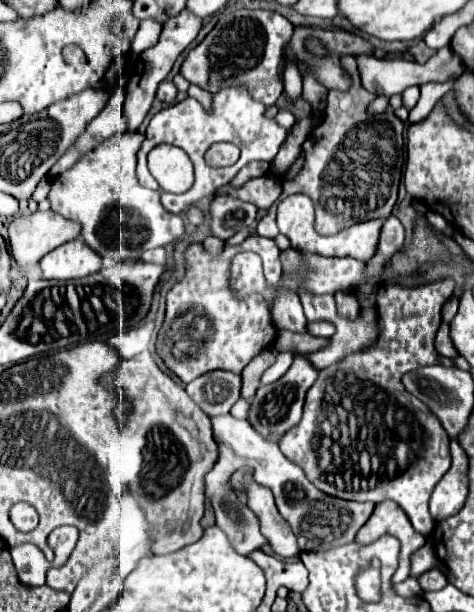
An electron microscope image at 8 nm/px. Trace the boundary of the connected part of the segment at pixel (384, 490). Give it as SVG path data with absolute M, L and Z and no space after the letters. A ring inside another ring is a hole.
M451 277L423 283L417 287L399 285L395 281L393 283L387 281L385 285L381 285L377 295L377 309L379 309L377 343L365 347L365 351L345 357L343 361L337 363L337 367L321 369L319 379L307 391L301 423L295 429L287 431L287 435L283 435L283 439L279 441L281 453L289 461L297 463L305 471L307 479L319 491L347 501L379 503L383 499L393 499L403 507L407 515L411 515L415 529L425 537L429 535L429 538L436 526L429 513L429 497L433 493L433 487L441 481L441 477L447 473L451 465L449 437L447 431L441 427L439 419L427 409L427 405L423 405L409 391L405 391L401 377L425 365L421 361L439 361L439 365L443 367L455 367L453 359L439 355L435 349L435 333L441 325L441 307L452 297L454 287L455 281ZM327 381L339 381L339 383L331 385L335 387L335 395L327 391L325 399L325 389L329 385Z

